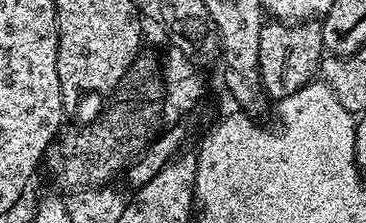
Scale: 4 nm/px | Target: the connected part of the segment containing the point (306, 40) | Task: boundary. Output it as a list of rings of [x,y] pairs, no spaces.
[[[269,20],[260,29],[260,80],[265,94],[273,99],[294,95],[294,91],[317,80],[325,56],[324,31],[319,20],[303,23]]]

